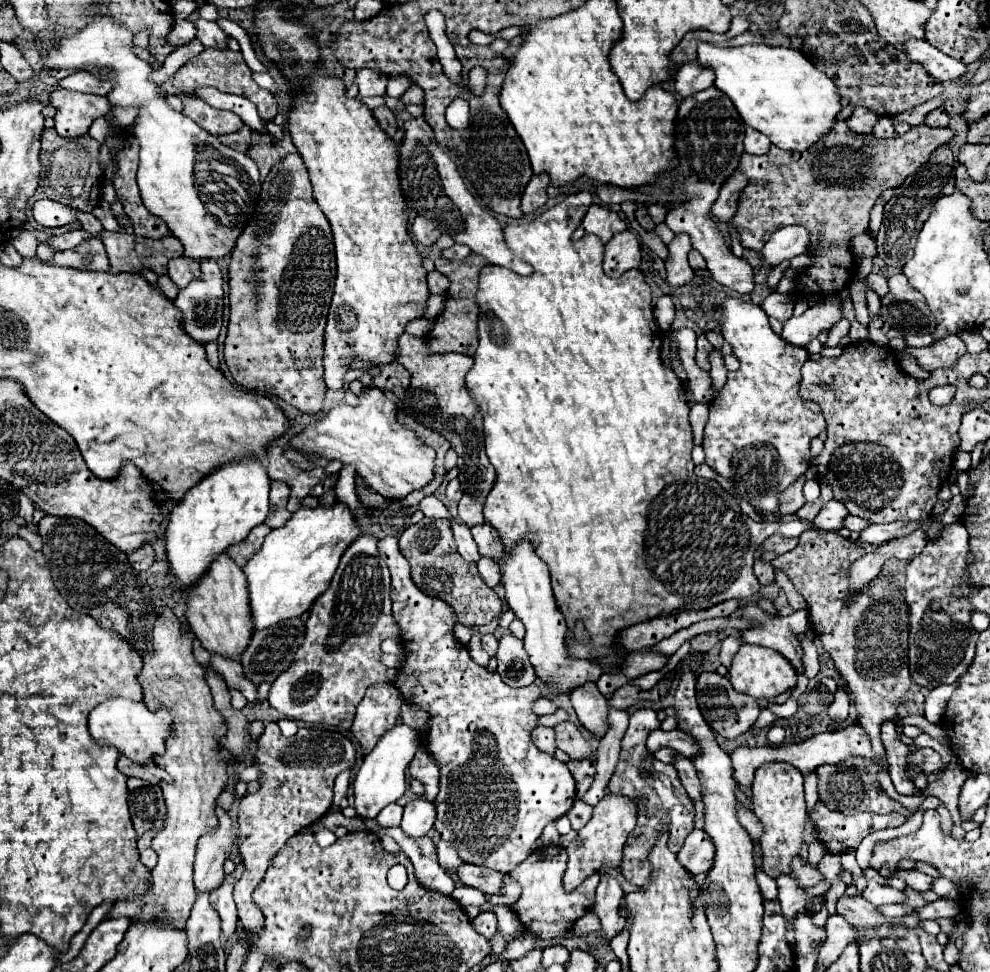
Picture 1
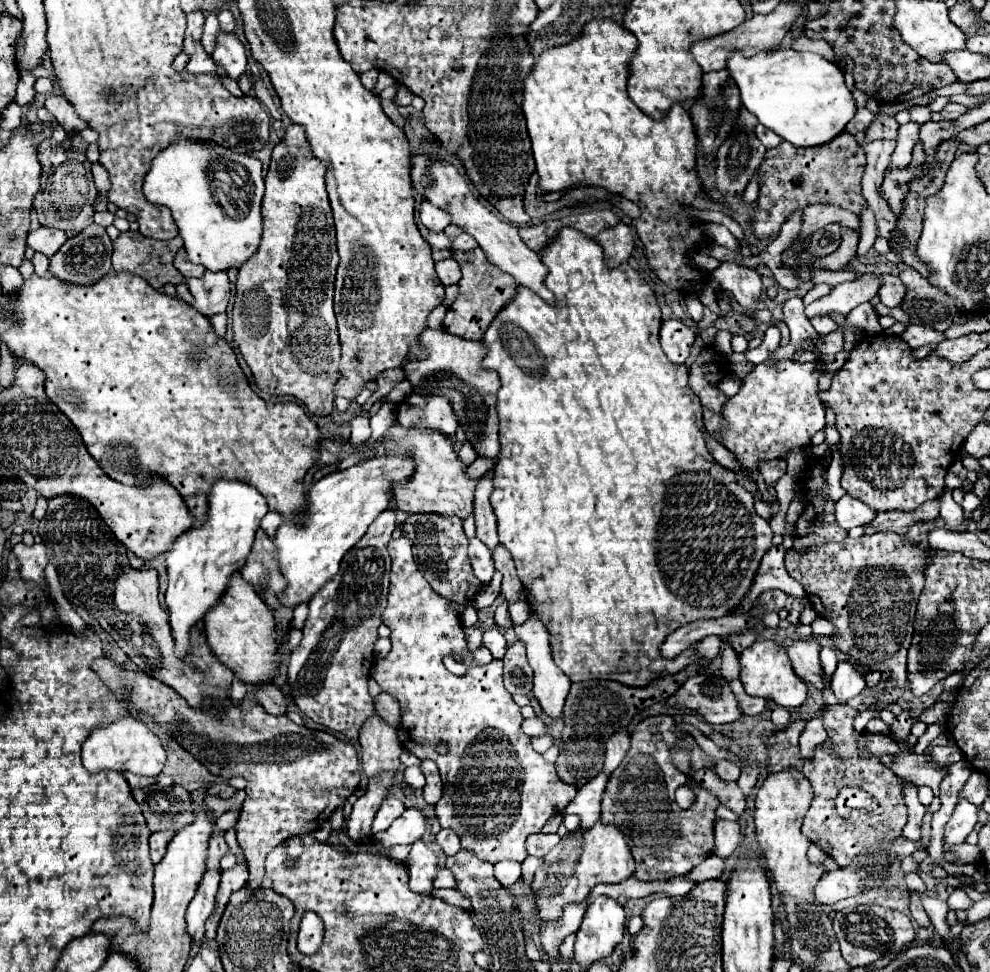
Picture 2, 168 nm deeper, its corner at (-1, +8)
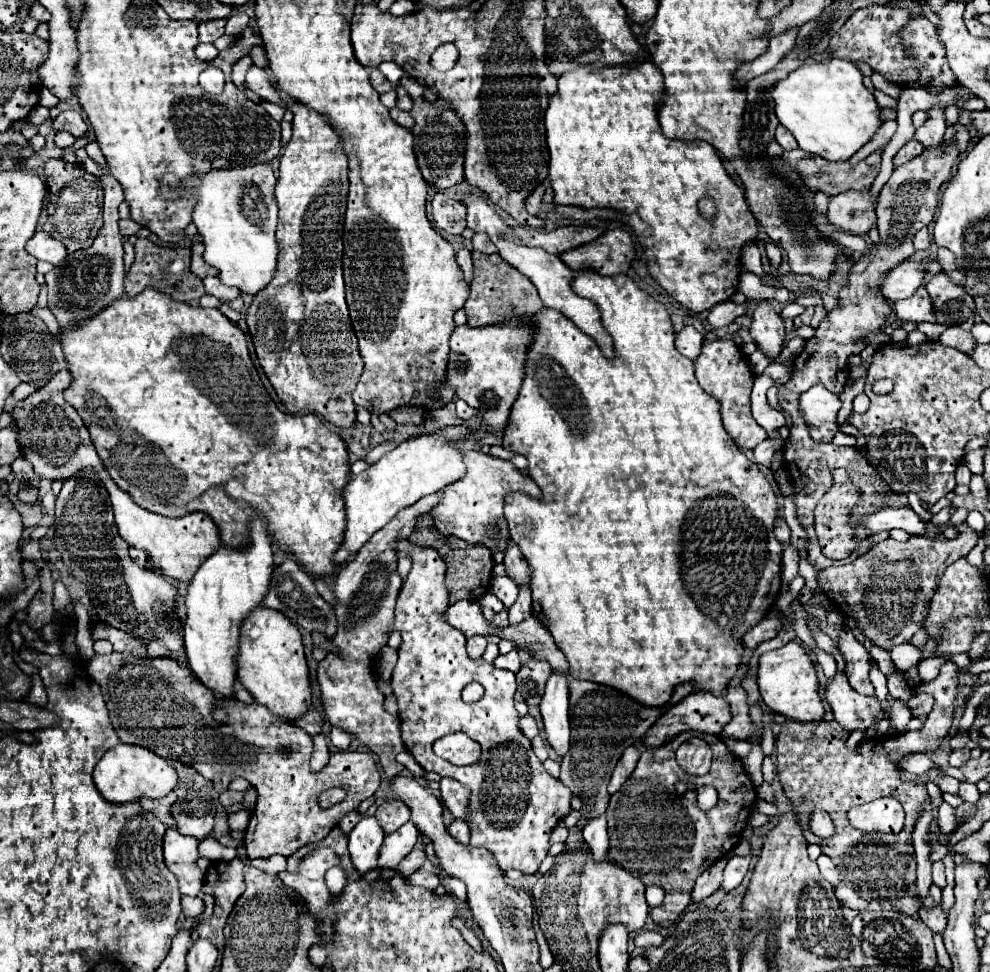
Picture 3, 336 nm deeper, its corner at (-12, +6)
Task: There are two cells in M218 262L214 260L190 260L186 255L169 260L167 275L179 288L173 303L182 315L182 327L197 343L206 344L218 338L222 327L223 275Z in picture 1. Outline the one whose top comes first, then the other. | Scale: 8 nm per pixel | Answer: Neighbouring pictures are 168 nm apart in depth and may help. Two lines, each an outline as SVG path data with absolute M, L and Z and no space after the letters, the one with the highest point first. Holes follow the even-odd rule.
M186 255L169 260L167 275L179 289L185 288L195 278L201 278L200 261L190 260Z
M214 260L200 261L201 278L195 278L188 286L179 289L179 294L173 303L179 308L182 315L182 327L197 343L206 344L218 338L222 327L222 311L224 304L222 297L223 275L218 262Z

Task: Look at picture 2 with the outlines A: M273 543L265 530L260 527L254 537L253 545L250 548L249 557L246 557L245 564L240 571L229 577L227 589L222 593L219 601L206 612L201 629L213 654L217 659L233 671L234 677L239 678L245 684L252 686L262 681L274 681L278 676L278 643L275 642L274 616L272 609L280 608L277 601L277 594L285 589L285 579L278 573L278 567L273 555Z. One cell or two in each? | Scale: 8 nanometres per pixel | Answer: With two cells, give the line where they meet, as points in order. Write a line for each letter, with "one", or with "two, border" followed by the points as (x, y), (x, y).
A: two, border (240, 571), (242, 577), (271, 609)

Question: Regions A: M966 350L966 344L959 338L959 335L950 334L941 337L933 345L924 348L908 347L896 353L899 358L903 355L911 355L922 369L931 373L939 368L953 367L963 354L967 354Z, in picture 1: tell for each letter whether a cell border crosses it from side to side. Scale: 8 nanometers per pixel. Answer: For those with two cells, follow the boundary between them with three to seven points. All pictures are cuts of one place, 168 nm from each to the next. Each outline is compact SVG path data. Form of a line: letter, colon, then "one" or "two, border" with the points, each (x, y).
A: one

